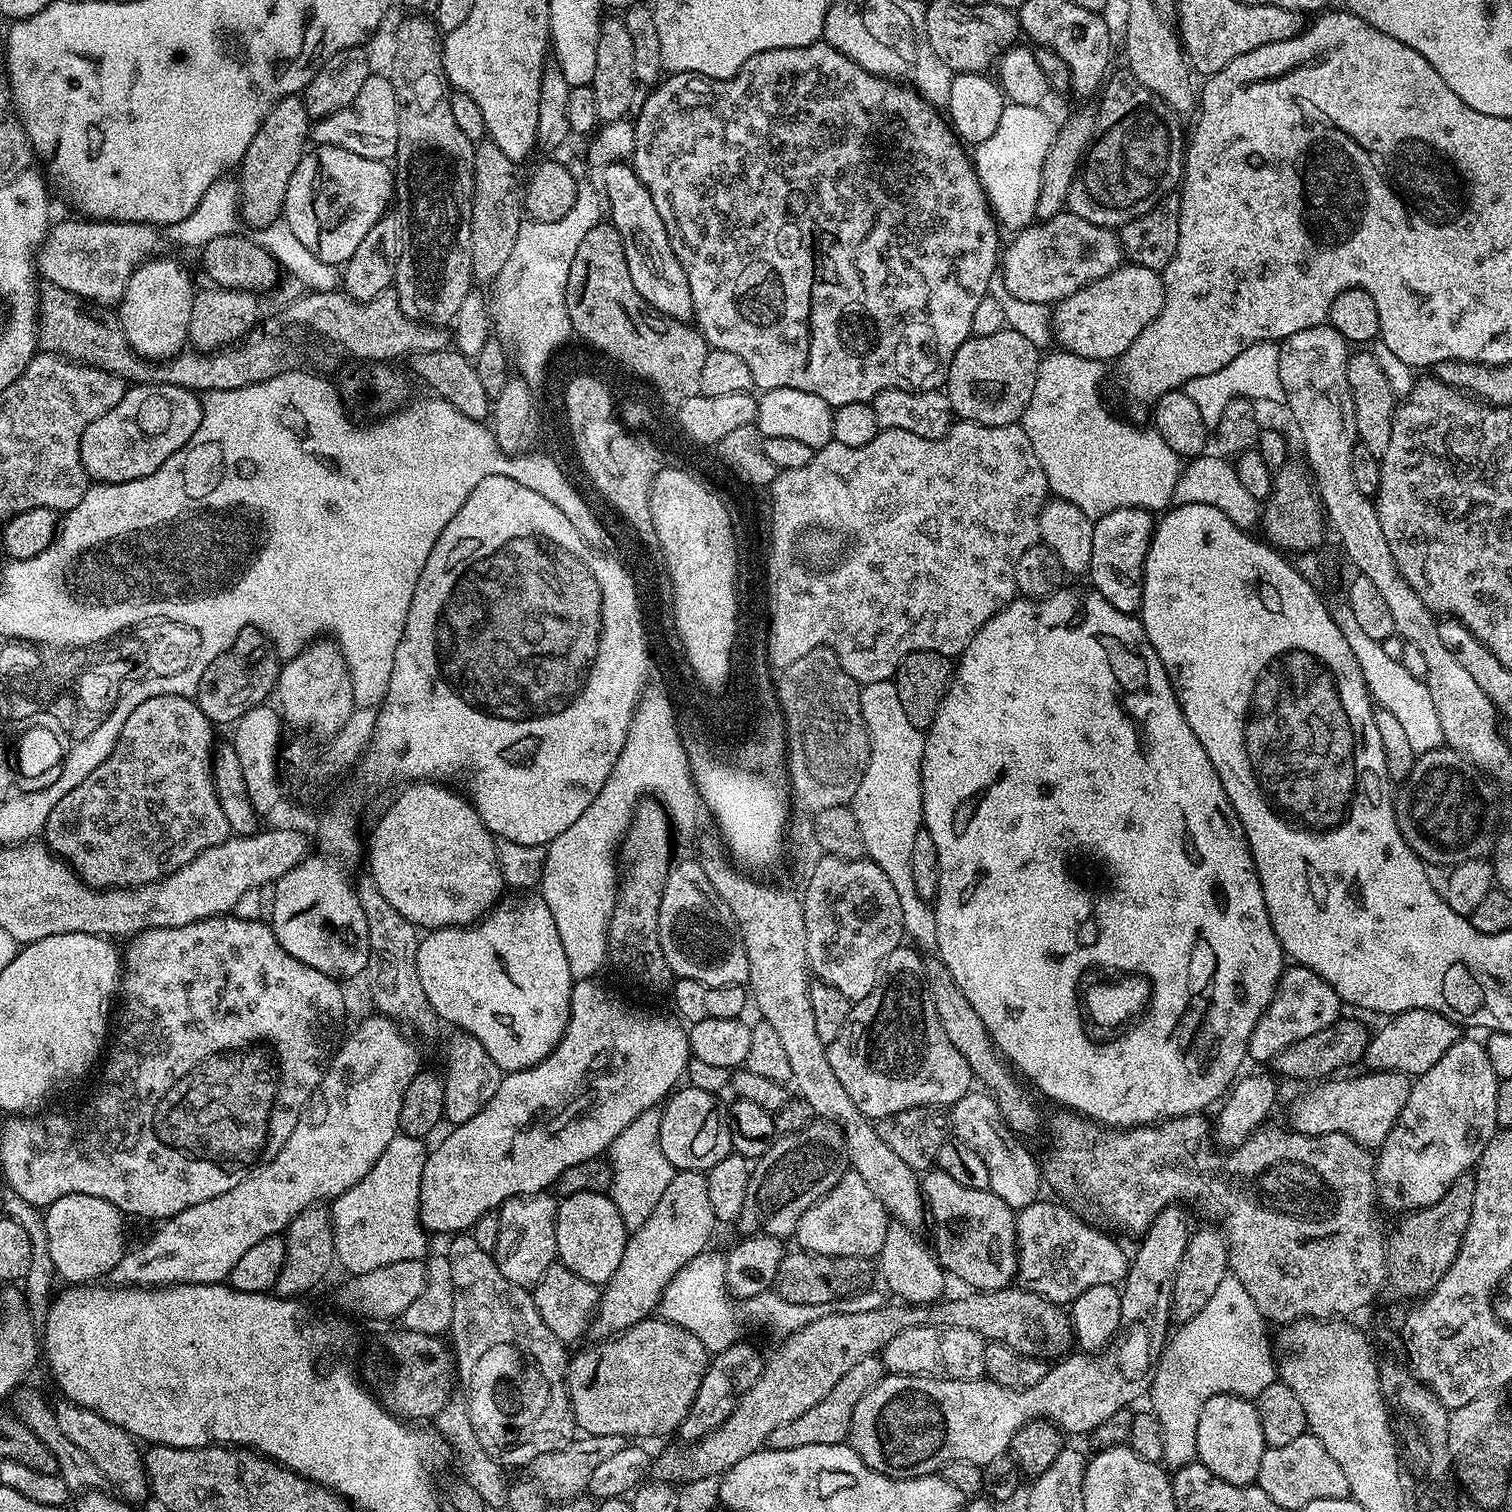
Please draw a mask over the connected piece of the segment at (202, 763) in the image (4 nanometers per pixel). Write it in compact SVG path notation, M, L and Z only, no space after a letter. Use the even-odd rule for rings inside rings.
M168 695L151 696L146 698L146 702L142 702L142 706L128 709L128 717L118 734L112 753L104 759L102 766L94 766L94 770L90 770L90 774L86 774L86 778L82 778L82 782L78 782L78 786L74 786L74 790L66 794L66 798L58 798L54 810L50 810L50 818L46 818L46 826L42 833L43 843L48 845L53 856L69 865L81 881L93 890L135 890L144 884L157 883L165 876L177 872L182 866L186 866L194 858L198 858L198 854L202 854L207 848L218 846L230 835L226 814L222 814L222 806L218 802L218 794L212 781L214 725L206 718L206 714L202 714L195 699L188 697L187 700L184 696Z

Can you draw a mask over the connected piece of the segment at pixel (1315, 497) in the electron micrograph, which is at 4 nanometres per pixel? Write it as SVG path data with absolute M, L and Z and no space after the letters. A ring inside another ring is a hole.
M1289 458L1281 468L1275 469L1272 492L1262 504L1263 524L1267 543L1280 550L1289 548L1292 552L1308 552L1323 542L1324 528L1326 532L1324 506L1314 477L1303 459Z

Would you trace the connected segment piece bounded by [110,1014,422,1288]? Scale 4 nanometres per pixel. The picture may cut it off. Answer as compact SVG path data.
M371 1014L352 1033L343 1037L342 1043L337 1047L331 1061L330 1067L325 1071L322 1082L316 1087L316 1092L308 1099L308 1104L302 1110L302 1114L298 1118L298 1126L294 1126L294 1134L290 1134L290 1138L286 1138L286 1142L282 1146L282 1150L278 1150L278 1154L271 1160L269 1164L262 1164L253 1171L242 1182L238 1182L238 1186L234 1186L234 1190L226 1190L226 1194L218 1194L218 1198L210 1198L206 1202L198 1202L194 1206L190 1206L186 1210L182 1210L177 1214L161 1223L160 1228L141 1248L125 1251L124 1257L118 1262L118 1266L114 1266L114 1270L110 1273L110 1280L116 1286L131 1286L133 1288L154 1288L157 1286L171 1286L173 1284L219 1284L227 1281L232 1275L234 1266L238 1266L238 1258L242 1258L242 1254L246 1254L246 1250L250 1250L250 1246L258 1246L258 1242L262 1242L262 1238L270 1238L277 1234L283 1233L287 1229L288 1223L291 1222L303 1208L310 1208L319 1205L321 1202L332 1202L337 1196L343 1194L344 1191L350 1190L352 1186L360 1182L371 1168L377 1162L379 1156L386 1150L386 1146L390 1144L390 1140L396 1137L400 1132L400 1111L402 1110L402 1094L406 1090L406 1086L410 1086L410 1082L414 1082L414 1078L422 1071L420 1064L420 1054L416 1050L415 1044L406 1036L396 1021L391 1020L389 1016L379 1014Z

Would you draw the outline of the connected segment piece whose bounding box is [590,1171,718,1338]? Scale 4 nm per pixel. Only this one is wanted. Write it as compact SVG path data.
M677 1171L662 1198L658 1198L654 1214L650 1214L650 1218L646 1218L646 1222L629 1235L618 1270L614 1270L607 1284L603 1285L600 1304L590 1325L591 1331L596 1331L597 1337L607 1338L624 1332L640 1320L649 1319L668 1283L695 1256L707 1249L704 1247L716 1227L718 1221L710 1206L707 1175L703 1172Z

